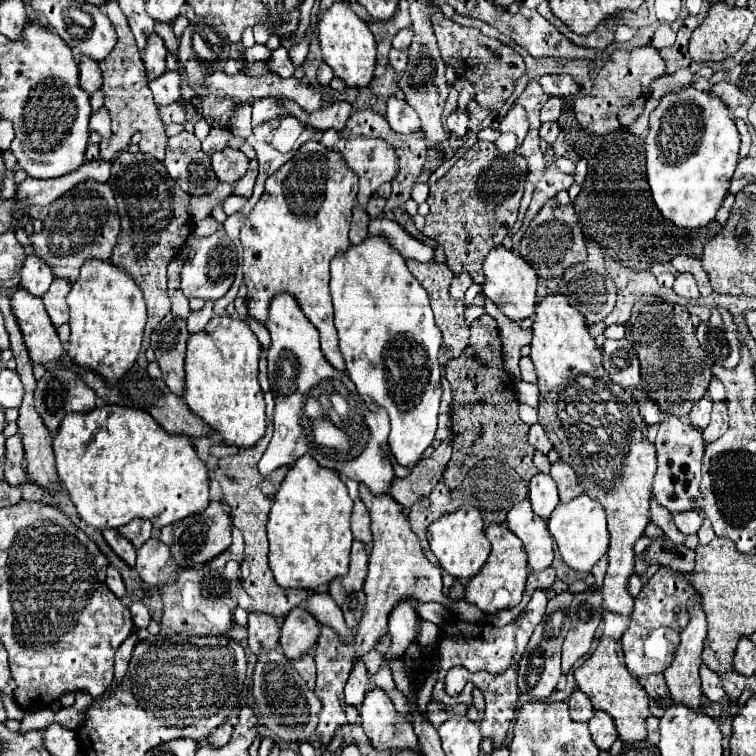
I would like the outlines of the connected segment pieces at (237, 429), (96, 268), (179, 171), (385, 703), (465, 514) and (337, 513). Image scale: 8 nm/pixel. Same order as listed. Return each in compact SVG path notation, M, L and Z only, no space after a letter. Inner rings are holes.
M214 316L198 334L190 334L186 348L184 400L196 416L222 434L230 446L254 446L266 432L264 398L258 384L260 342L246 322Z
M88 260L80 270L80 280L68 294L70 340L68 358L114 386L136 362L146 324L146 304L138 284L110 262Z
M190 132L168 138L164 166L178 186L188 194L202 196L218 186L210 166L210 156L202 152L200 140Z
M374 688L366 694L360 706L360 716L362 728L376 750L398 748L420 752L412 724L406 716L396 712L392 700L384 694L384 690Z
M464 506L452 514L446 514L430 524L428 528L428 542L430 550L438 558L442 570L446 570L452 578L470 580L490 556L490 542L484 534L484 520L474 506Z
M310 454L302 456L286 474L268 518L268 562L274 580L282 588L316 590L332 578L348 572L350 560L350 512L352 500L346 484L334 470L322 468Z

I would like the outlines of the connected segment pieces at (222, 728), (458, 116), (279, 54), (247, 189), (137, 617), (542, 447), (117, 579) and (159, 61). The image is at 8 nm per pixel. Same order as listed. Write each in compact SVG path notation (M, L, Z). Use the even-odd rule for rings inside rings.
M226 720L226 722L222 722L222 724L216 728L216 732L210 732L210 738L206 738L206 742L210 742L210 744L216 746L216 748L220 748L220 746L228 744L230 732L232 732L232 724L230 724L230 720Z
M454 110L450 116L448 116L448 130L456 136L456 138L464 138L466 132L468 132L468 112L458 112Z
M280 46L280 48L272 50L272 56L268 58L268 70L272 74L282 76L282 78L290 78L294 74L294 66L292 66L292 62L288 58L288 50L286 48Z
M252 166L252 168L248 168L248 172L234 184L234 194L238 194L238 196L246 196L246 198L250 198L252 196L252 188L254 188L254 182L256 182L256 174L258 174L258 170L256 170L256 166Z
M132 600L130 612L132 612L132 620L134 620L136 628L148 628L148 624L150 624L150 612L148 612L148 608L140 600Z
M540 424L530 426L528 440L530 440L530 444L532 444L536 450L540 450L542 454L548 454L548 452L552 450L552 444L550 444L550 440L548 440L548 436L546 436L546 432L544 432L544 428L542 428Z
M108 566L106 586L108 586L108 588L114 592L114 596L118 596L118 598L124 598L124 596L126 596L126 588L124 588L122 576L120 576L120 572L118 572L114 566Z
M158 34L150 36L150 42L142 52L142 60L146 66L148 82L156 80L158 76L162 76L166 72L166 46Z

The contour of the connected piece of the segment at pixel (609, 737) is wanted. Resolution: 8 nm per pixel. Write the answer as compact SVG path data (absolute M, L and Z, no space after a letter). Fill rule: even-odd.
M602 710L594 712L594 716L588 720L588 726L590 726L590 734L598 750L610 750L610 746L618 740L614 720Z

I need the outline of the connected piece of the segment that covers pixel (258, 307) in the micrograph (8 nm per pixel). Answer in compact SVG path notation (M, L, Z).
M306 142L290 162L286 162L280 170L268 176L262 198L258 200L240 230L240 244L244 248L244 284L248 286L248 314L260 324L266 324L272 296L276 296L278 292L292 294L304 316L318 328L322 352L336 370L346 370L346 366L338 348L338 334L332 316L332 300L328 288L330 260L340 252L346 252L350 246L348 226L352 218L352 208L356 206L356 192L358 176L346 166L344 158L338 152L324 148L320 142Z

